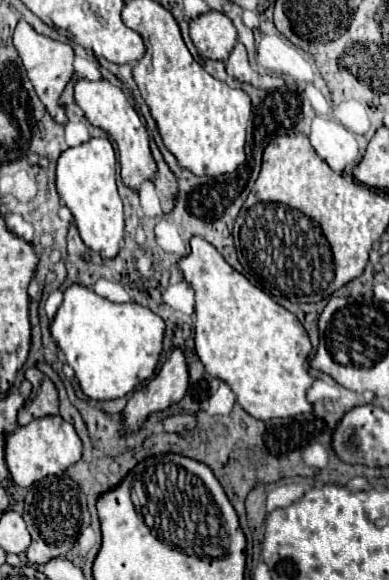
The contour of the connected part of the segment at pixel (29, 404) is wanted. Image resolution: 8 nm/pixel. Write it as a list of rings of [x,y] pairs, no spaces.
[[[36,367],[26,369],[26,379],[32,383],[32,393],[18,411],[18,425],[28,425],[34,419],[58,415],[58,391],[54,383]]]

